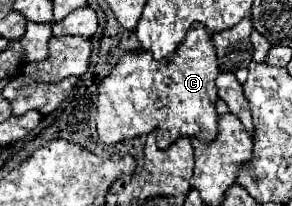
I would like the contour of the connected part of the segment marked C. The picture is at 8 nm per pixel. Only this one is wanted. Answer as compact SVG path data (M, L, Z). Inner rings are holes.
M192 25L178 45L172 59L156 61L150 51L124 53L108 77L98 81L96 95L96 129L100 141L114 145L128 137L159 129L160 149L174 143L178 137L196 137L204 143L218 135L216 113L216 51L208 29Z

